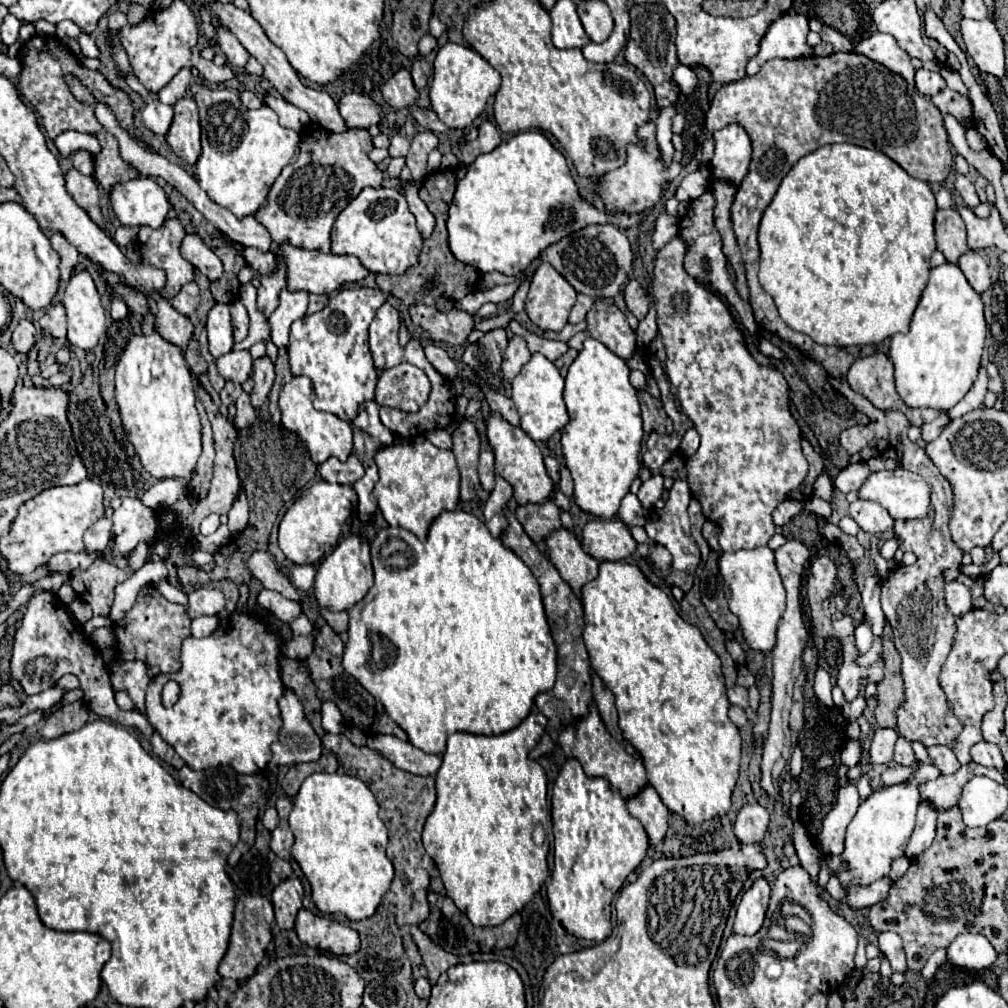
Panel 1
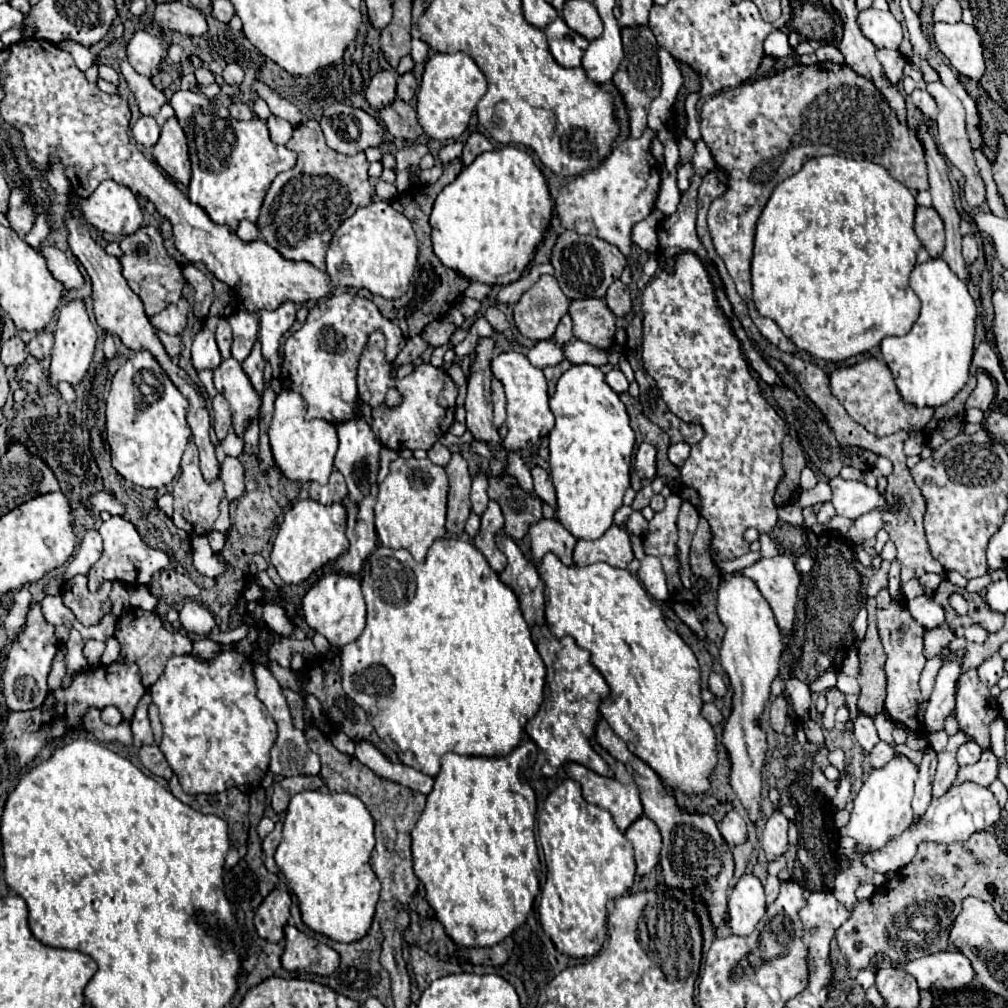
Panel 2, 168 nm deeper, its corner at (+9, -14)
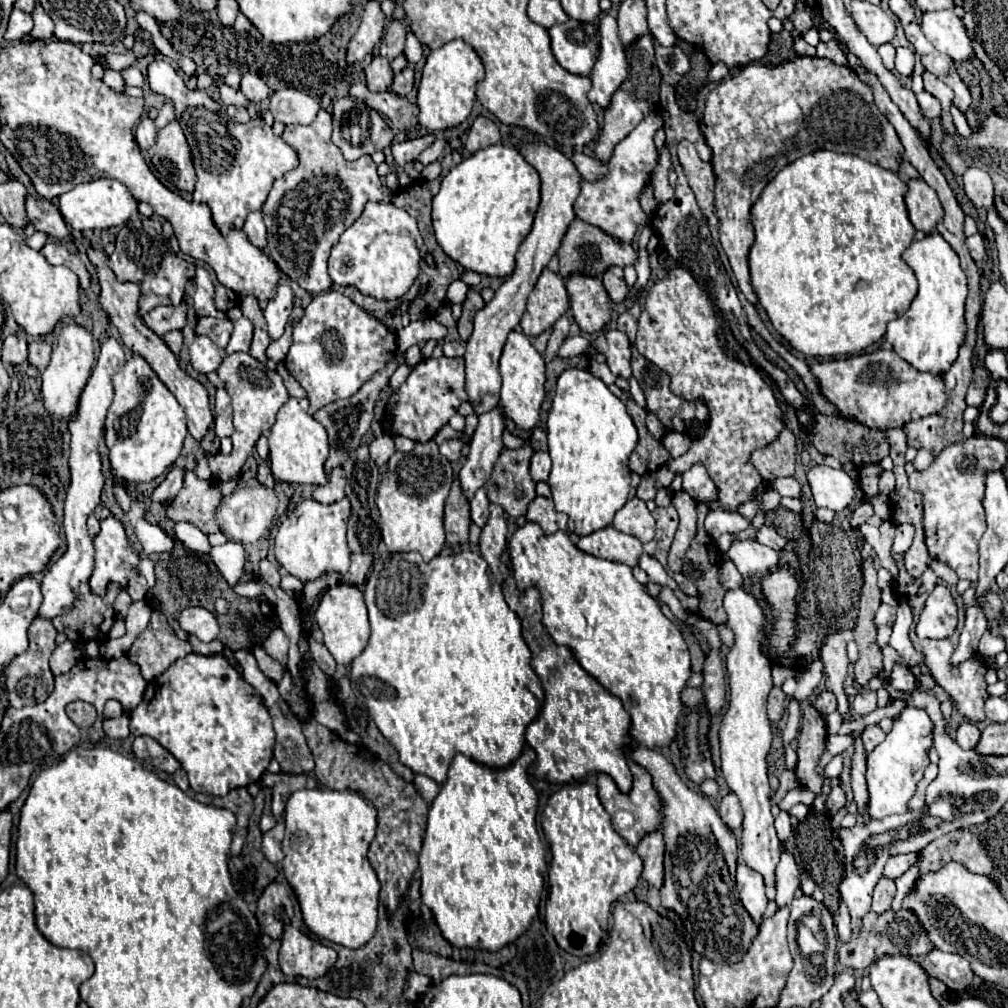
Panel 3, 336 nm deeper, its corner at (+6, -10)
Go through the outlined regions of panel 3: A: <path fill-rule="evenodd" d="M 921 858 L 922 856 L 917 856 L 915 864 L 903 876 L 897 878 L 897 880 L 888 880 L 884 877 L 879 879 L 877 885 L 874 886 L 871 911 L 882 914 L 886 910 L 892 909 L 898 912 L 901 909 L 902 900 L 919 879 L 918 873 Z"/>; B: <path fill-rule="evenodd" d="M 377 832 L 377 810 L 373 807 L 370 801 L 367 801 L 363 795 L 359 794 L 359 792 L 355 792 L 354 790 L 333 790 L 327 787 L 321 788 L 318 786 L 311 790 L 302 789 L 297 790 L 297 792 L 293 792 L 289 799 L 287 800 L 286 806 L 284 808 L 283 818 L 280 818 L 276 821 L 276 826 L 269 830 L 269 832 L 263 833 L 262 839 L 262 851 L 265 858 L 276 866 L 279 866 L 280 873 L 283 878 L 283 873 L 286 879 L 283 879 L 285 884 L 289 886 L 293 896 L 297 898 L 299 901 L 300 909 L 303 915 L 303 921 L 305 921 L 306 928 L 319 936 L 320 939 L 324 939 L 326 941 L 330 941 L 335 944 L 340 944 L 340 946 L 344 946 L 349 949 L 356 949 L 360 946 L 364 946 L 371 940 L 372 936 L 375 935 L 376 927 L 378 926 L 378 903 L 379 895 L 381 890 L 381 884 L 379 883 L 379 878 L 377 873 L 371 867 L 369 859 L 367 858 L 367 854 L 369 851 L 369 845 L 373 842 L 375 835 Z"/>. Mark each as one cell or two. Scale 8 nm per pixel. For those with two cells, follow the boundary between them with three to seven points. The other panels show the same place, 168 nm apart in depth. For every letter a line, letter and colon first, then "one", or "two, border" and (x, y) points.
A: two, border (894, 880), (895, 891), (890, 902), (891, 908)
B: two, border (283, 818), (285, 825), (281, 840), (283, 857), (279, 865)

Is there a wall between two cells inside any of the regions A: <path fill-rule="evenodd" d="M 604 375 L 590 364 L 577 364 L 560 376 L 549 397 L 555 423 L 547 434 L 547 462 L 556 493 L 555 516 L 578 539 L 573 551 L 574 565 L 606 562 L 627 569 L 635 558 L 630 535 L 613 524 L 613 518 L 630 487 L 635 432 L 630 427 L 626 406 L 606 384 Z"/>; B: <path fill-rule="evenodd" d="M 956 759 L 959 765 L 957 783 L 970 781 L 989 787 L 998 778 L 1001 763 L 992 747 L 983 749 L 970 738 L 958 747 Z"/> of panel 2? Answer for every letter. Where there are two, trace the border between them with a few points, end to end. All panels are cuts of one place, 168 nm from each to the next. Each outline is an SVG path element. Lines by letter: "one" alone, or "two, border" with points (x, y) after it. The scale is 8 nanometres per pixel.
A: two, border (613, 525), (595, 539), (578, 539)
B: two, border (983, 749), (975, 762), (959, 767)

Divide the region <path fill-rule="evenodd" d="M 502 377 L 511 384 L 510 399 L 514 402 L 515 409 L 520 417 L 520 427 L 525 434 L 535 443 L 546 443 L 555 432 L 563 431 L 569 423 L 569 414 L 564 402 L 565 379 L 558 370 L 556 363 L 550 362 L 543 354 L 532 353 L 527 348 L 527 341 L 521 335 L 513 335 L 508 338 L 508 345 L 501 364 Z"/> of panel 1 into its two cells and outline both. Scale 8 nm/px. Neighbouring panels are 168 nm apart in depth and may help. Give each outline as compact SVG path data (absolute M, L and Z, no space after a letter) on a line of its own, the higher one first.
M513 335L511 338L508 338L508 345L501 364L502 377L505 381L510 383L517 377L521 368L529 362L531 353L523 336Z
M531 353L529 362L521 368L517 377L510 382L510 399L514 402L515 409L519 414L520 427L535 443L546 443L555 432L563 431L563 428L569 423L570 418L563 396L565 391L564 377L565 376L560 373L560 370L558 370L558 365L556 365L556 363L547 360L543 354Z

